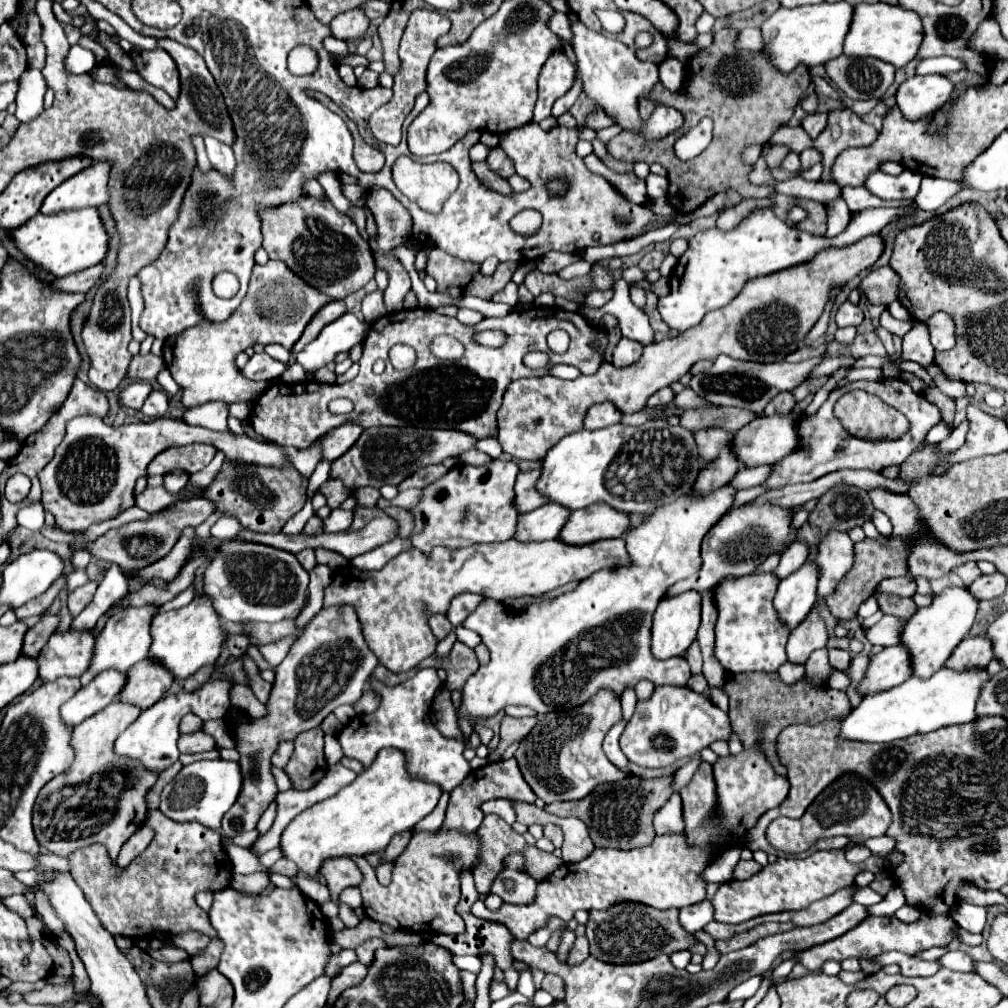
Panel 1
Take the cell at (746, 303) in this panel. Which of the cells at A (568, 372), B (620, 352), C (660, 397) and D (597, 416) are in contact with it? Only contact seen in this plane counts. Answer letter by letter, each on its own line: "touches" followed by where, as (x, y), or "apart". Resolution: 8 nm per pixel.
A: touches (564, 378)
B: touches (628, 365)
C: touches (655, 393)
D: touches (598, 403)

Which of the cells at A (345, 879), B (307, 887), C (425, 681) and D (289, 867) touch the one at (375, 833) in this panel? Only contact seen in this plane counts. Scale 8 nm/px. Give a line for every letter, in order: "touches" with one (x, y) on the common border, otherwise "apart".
A: touches (335, 858)
B: touches (308, 876)
C: touches (404, 767)
D: touches (293, 863)

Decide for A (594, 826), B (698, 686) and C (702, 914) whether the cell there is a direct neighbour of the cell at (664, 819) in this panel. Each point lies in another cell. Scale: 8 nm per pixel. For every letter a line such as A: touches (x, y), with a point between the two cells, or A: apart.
A: touches (658, 811)
B: apart
C: apart

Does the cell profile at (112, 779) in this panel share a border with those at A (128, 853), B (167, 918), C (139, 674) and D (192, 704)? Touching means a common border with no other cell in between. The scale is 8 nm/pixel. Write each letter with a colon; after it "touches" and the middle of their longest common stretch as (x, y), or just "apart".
A: touches (127, 840)
B: touches (94, 843)
C: touches (129, 703)
D: touches (131, 758)

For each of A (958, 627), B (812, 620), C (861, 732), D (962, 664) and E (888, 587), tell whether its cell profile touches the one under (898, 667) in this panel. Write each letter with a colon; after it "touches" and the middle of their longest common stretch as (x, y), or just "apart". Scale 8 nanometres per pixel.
A: touches (908, 658)
B: apart
C: touches (887, 689)
D: apart
E: apart

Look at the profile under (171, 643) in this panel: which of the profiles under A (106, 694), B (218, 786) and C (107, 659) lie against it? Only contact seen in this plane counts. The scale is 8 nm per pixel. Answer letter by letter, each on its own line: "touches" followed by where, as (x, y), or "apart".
A: apart
B: apart
C: touches (151, 636)

